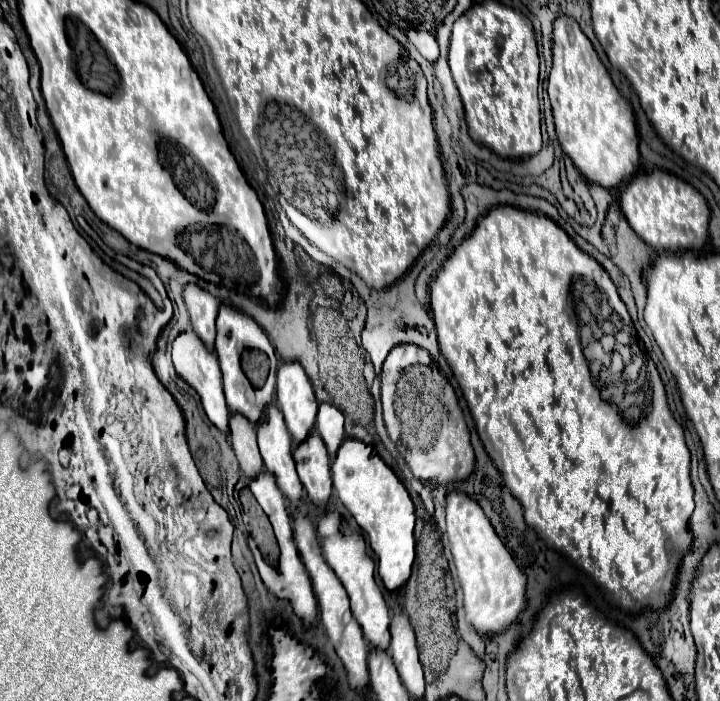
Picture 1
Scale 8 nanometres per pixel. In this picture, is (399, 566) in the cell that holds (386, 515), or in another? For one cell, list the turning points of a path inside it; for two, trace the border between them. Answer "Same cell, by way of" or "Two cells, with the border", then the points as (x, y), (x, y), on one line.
Same cell, by way of (403, 565)

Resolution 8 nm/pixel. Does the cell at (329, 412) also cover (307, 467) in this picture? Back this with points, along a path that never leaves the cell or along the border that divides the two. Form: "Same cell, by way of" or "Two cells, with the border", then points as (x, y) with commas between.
Two cells, with the border (314, 429), (320, 434), (320, 437), (322, 437), (322, 439), (324, 440), (324, 443), (328, 448), (330, 459), (332, 461)

